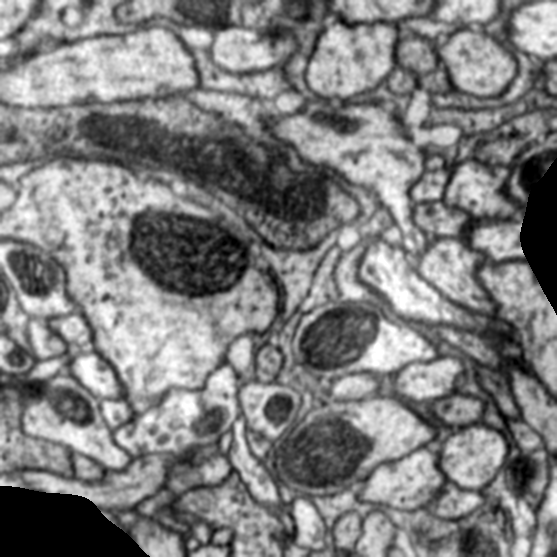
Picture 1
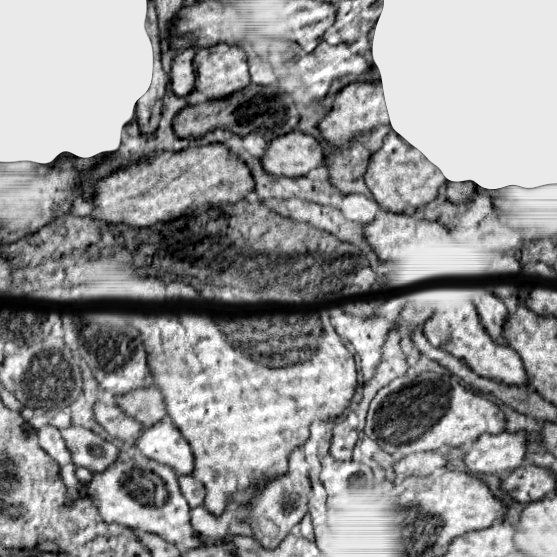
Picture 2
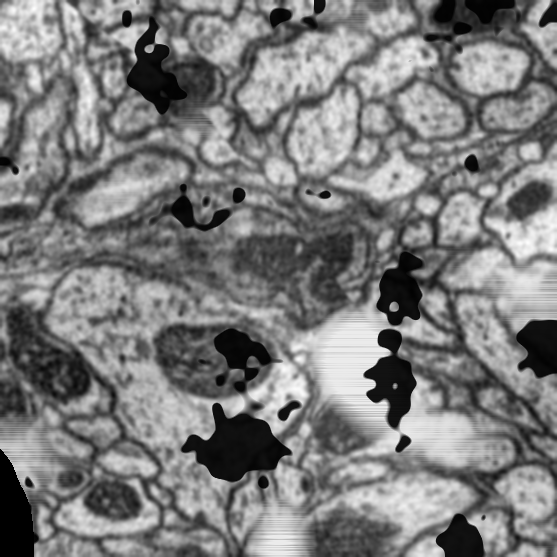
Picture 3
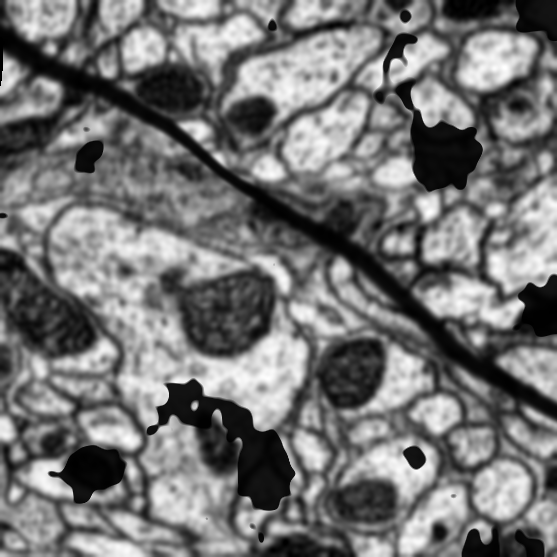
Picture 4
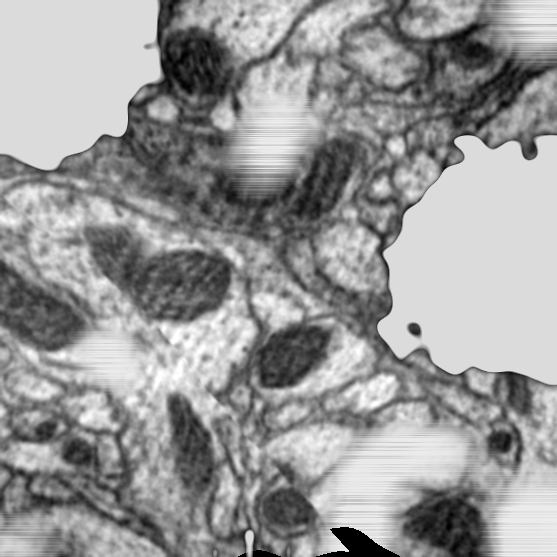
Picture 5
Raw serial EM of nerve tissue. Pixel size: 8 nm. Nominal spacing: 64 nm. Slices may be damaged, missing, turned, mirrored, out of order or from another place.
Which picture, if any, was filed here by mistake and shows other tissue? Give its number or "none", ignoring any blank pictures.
none

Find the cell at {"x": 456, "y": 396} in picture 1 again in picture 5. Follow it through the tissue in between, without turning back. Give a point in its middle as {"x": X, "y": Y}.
{"x": 413, "y": 417}

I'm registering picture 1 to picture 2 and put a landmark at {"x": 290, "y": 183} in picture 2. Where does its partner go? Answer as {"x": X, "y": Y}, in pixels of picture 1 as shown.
{"x": 225, "y": 78}

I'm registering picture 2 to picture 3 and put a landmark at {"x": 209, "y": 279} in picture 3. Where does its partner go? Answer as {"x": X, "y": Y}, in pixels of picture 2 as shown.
{"x": 269, "y": 292}

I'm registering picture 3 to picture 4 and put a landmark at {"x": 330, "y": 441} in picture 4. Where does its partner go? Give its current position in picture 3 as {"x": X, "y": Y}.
{"x": 302, "y": 480}

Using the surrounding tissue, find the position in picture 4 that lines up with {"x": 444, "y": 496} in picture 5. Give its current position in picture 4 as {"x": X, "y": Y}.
{"x": 504, "y": 534}

